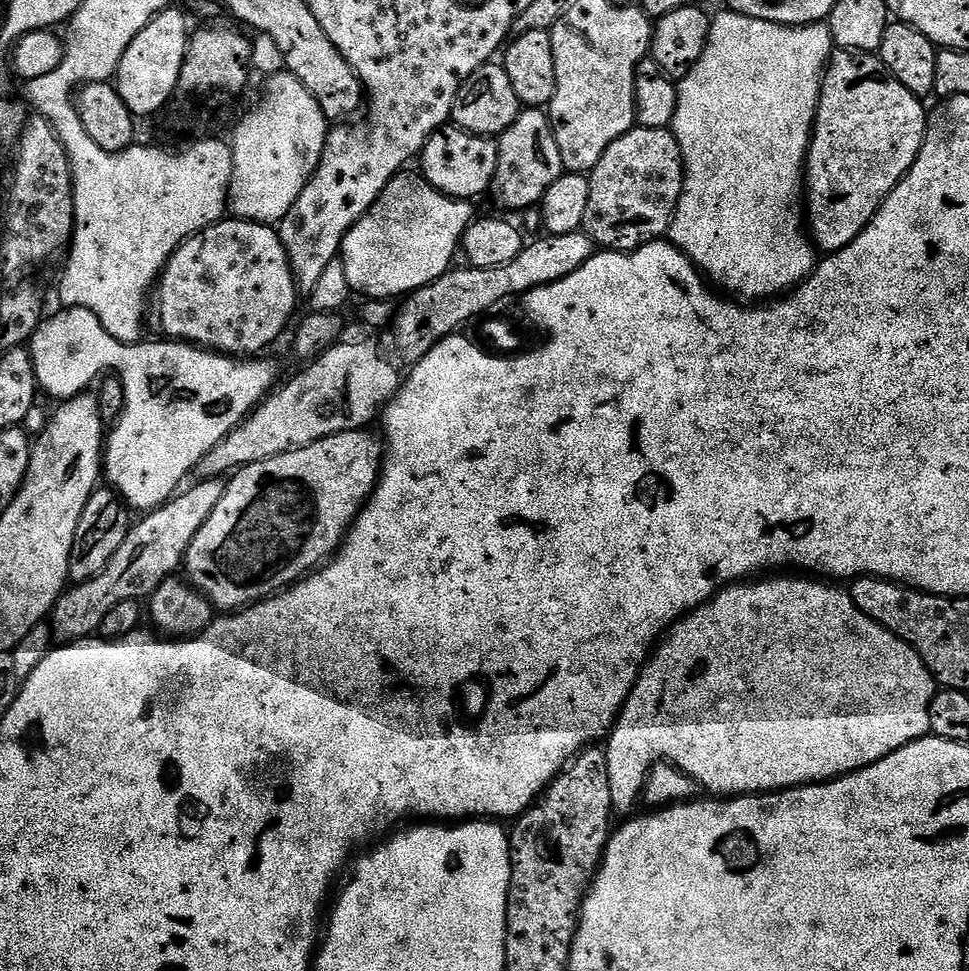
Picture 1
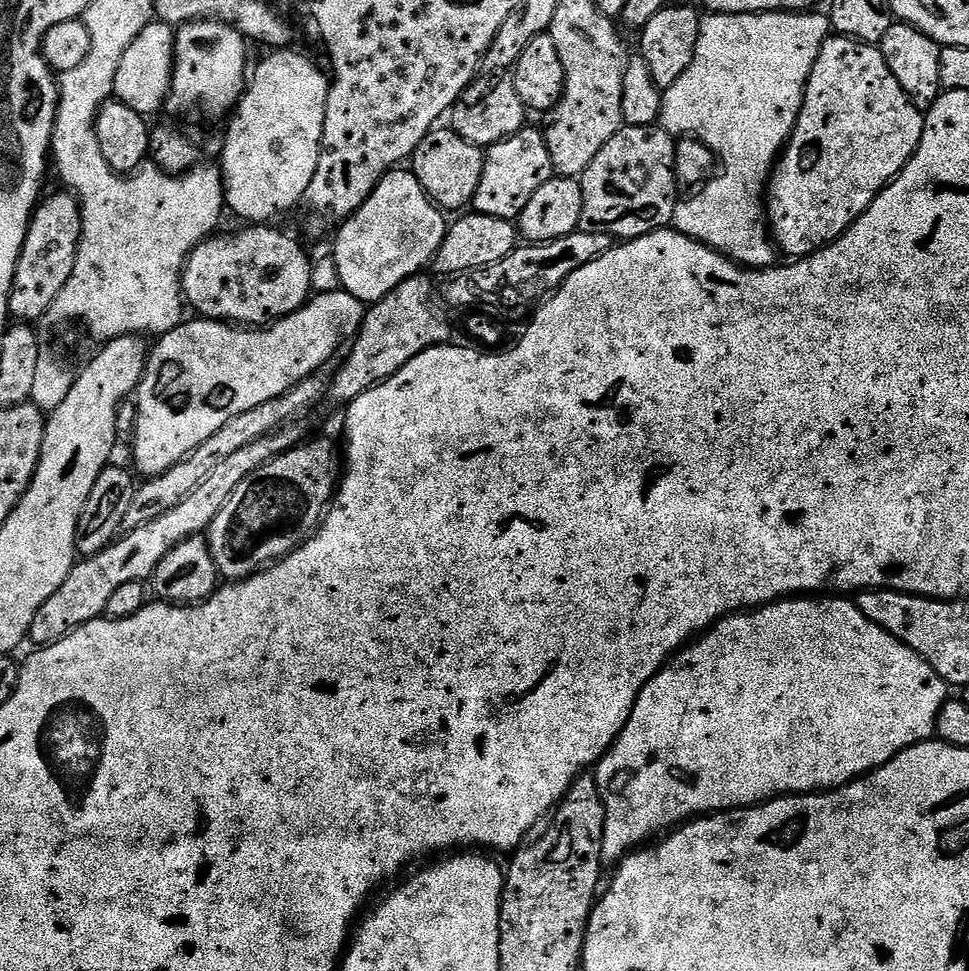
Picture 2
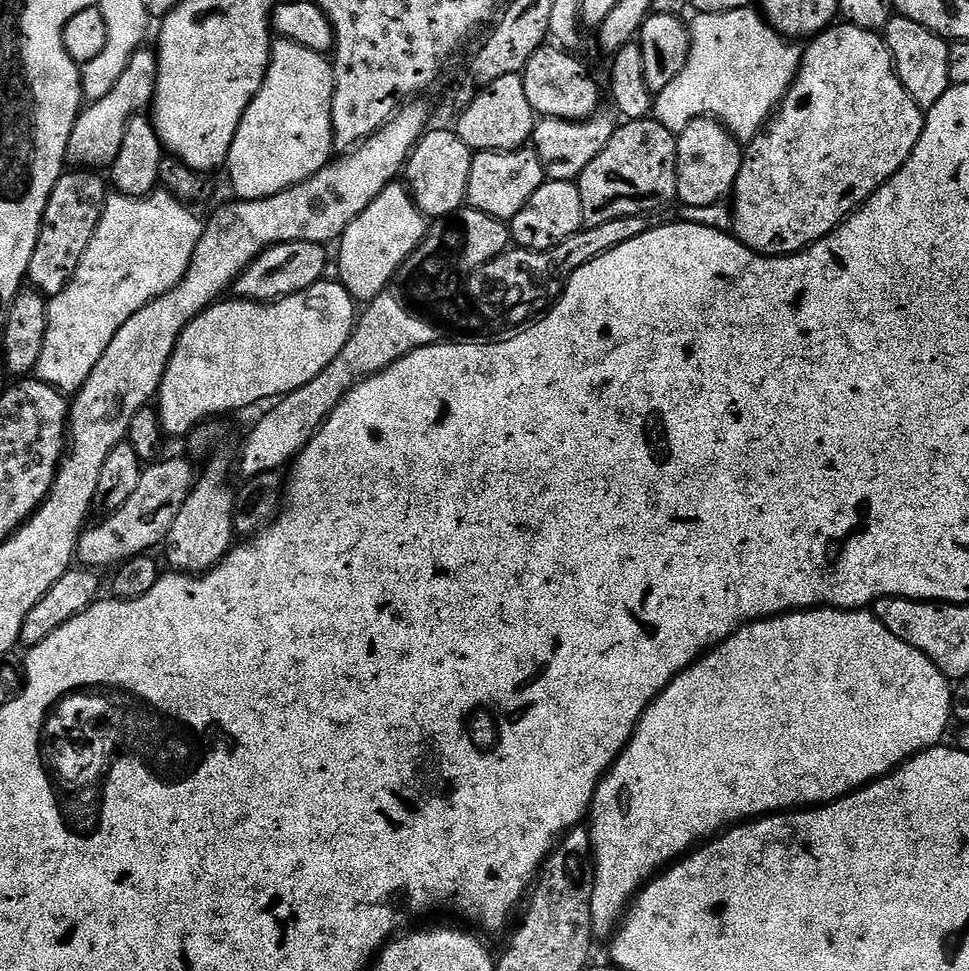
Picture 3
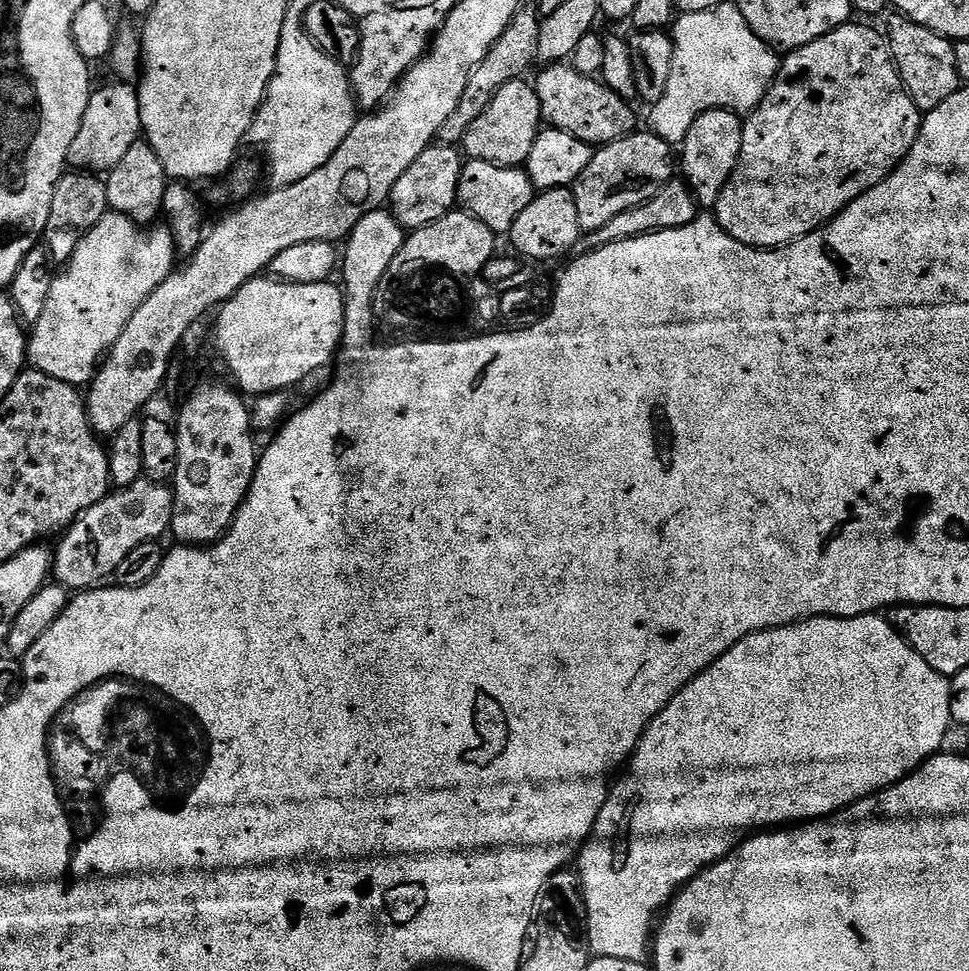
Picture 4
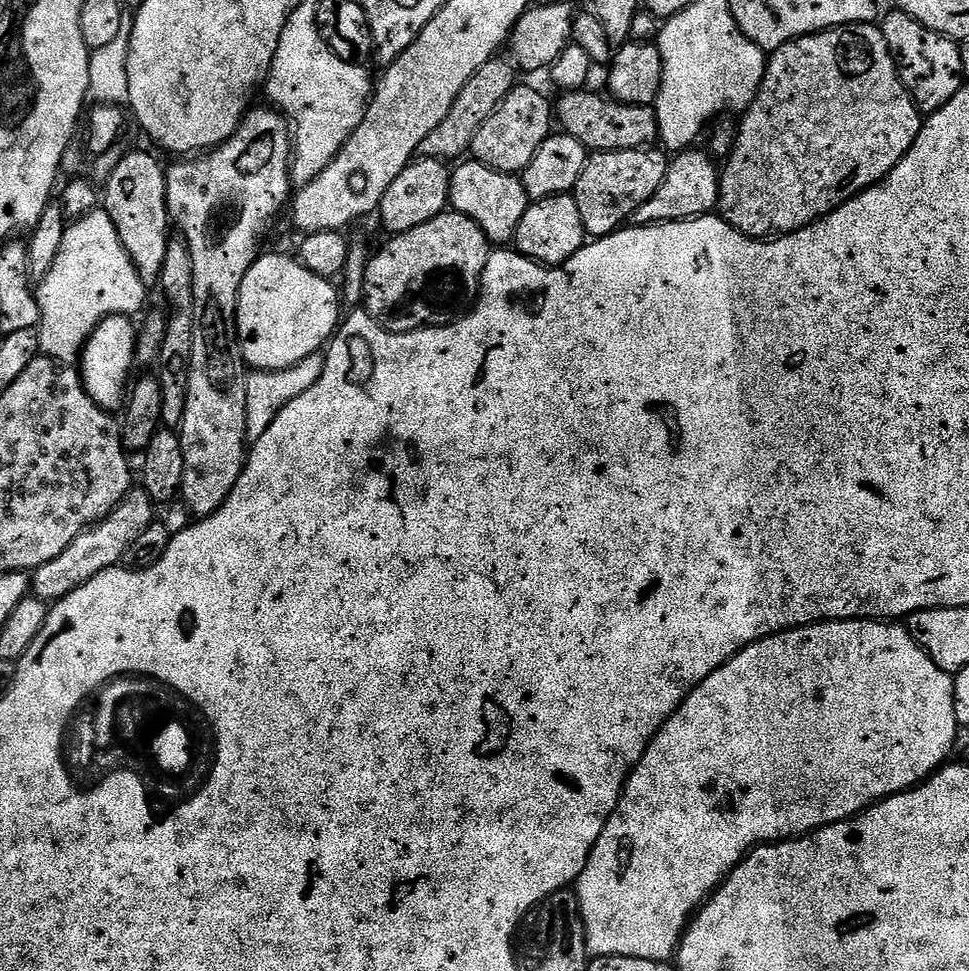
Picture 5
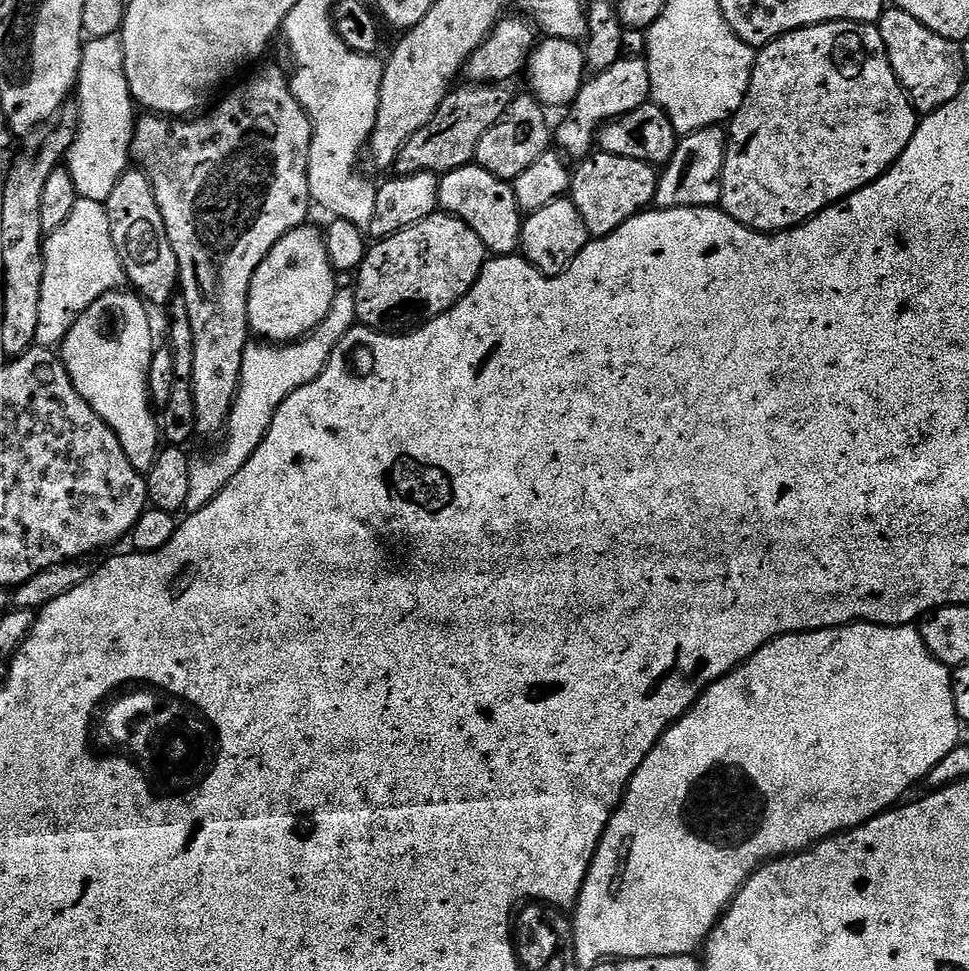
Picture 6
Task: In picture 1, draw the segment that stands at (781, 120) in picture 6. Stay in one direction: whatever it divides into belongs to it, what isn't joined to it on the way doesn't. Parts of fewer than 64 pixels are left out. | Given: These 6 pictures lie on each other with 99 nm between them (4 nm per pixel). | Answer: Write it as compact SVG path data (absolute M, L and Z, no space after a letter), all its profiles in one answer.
M833 51L824 70L824 81L820 83L820 101L806 161L806 224L821 253L831 254L854 242L910 166L914 166L928 132L929 113L920 104L923 104L921 97L908 92L879 55Z

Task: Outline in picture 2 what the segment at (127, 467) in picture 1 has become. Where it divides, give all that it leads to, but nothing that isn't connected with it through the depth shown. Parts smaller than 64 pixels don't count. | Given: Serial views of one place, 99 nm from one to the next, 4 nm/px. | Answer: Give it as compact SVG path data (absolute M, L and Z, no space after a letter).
M337 290L330 293L317 292L309 299L304 307L296 312L291 312L288 316L283 316L280 320L273 320L267 326L237 326L231 322L223 320L205 320L203 318L188 318L178 325L174 330L170 330L165 336L159 337L155 341L154 347L149 351L148 362L144 366L144 376L140 380L140 386L134 396L136 406L136 436L130 441L132 456L136 459L135 471L141 477L151 478L170 470L178 462L182 462L186 456L191 456L210 434L215 434L217 430L222 430L230 418L238 418L238 414L246 414L246 410L254 410L254 406L262 406L262 402L270 402L282 394L286 394L293 386L302 383L307 376L317 375L321 371L320 367L339 350L343 349L346 342L351 341L359 333L364 314L366 311L365 301L354 298L349 292Z

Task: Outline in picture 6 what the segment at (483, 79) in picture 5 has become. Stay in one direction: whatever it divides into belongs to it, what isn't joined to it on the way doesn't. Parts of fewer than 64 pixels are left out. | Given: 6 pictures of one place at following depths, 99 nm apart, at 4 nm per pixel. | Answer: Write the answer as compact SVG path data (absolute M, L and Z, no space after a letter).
M472 84L467 86L468 88L460 87L453 87L448 97L442 102L442 106L438 106L434 118L430 118L430 122L426 122L426 126L422 126L422 130L418 130L418 134L414 134L404 143L402 150L396 156L395 175L409 176L419 172L443 174L458 170L475 161L478 142L482 142L486 130L490 130L499 120L504 119L504 111L512 105L514 96L513 93L507 92L509 89L503 84Z

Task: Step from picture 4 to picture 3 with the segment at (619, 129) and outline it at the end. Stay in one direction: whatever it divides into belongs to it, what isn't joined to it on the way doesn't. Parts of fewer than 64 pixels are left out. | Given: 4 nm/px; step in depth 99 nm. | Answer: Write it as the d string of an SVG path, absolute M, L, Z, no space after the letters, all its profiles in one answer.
M559 46L540 48L530 62L526 62L523 70L526 98L530 98L530 106L537 117L554 120L591 120L597 115L596 80L584 69L580 60Z

